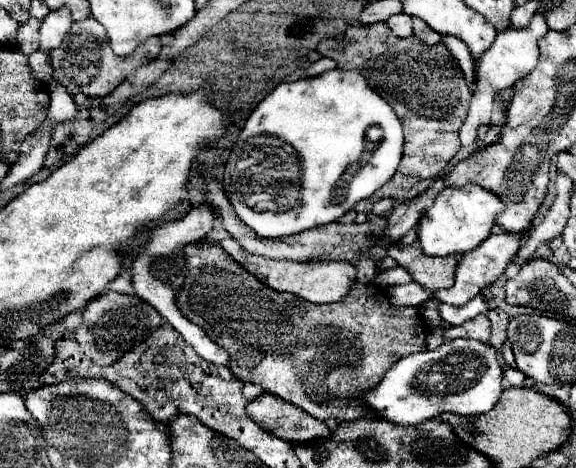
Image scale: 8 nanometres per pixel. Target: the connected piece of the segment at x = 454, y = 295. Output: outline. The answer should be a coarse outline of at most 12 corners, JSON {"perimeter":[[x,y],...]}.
{"perimeter":[[492,233],[462,255],[456,283],[434,291],[466,305],[504,273],[524,237]]}

